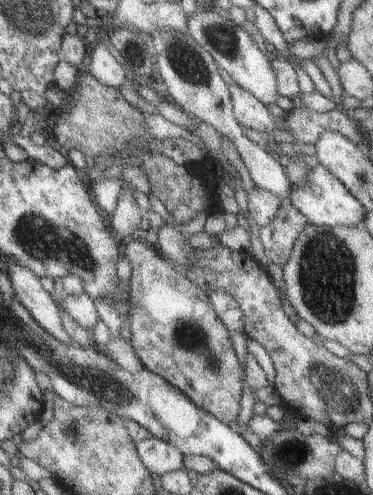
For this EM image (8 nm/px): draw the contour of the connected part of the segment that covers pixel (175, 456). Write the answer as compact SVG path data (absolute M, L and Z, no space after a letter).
M150 436L134 444L138 460L155 479L162 473L183 468L184 455L166 441Z

